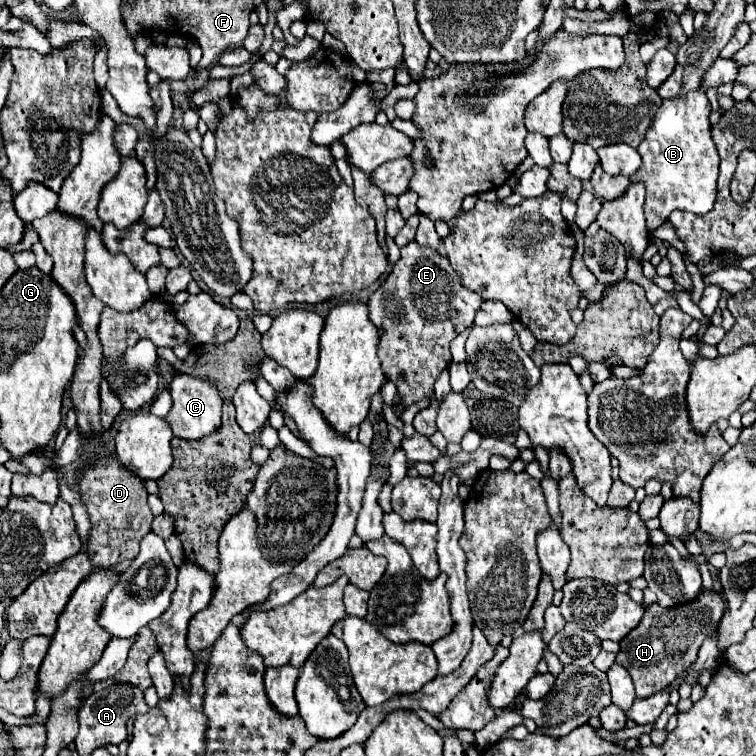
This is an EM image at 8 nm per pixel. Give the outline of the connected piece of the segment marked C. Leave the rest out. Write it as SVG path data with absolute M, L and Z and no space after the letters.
M177 373L169 385L171 397L173 397L173 407L167 415L167 421L173 429L175 437L181 439L201 439L221 425L221 407L223 399L217 391L217 385L213 379L199 379L187 373Z

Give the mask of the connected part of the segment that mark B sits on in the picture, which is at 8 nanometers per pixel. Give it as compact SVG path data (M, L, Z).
M701 89L689 91L683 97L665 99L657 109L653 123L645 133L645 139L637 147L639 155L643 157L643 165L639 167L639 173L631 177L631 181L643 181L647 187L645 219L649 231L667 221L669 213L675 209L709 213L709 209L713 207L719 155L711 139L709 113L711 105Z

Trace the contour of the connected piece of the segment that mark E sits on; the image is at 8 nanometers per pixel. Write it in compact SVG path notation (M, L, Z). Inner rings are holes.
M411 241L401 247L399 261L369 297L369 317L381 329L377 355L387 381L395 383L399 407L407 409L421 399L433 397L437 377L451 365L449 343L469 325L483 299L465 289L461 275L439 251Z

